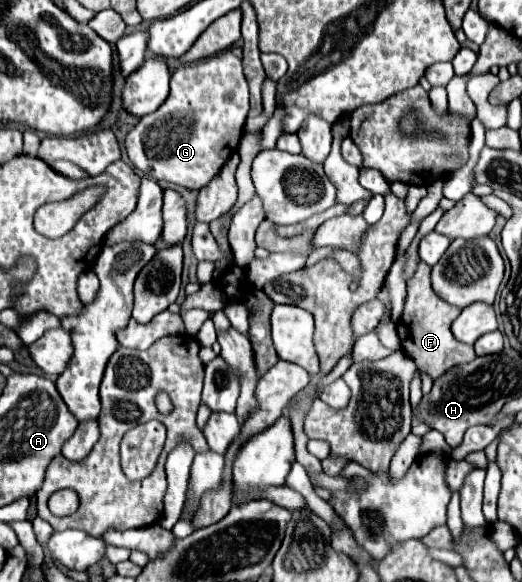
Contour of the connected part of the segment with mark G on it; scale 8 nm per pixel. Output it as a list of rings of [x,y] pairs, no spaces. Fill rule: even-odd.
[[[222,51],[214,57],[190,65],[180,65],[172,73],[168,99],[162,103],[160,109],[142,117],[136,123],[136,127],[126,137],[126,151],[130,161],[144,175],[156,181],[182,185],[186,189],[202,189],[218,175],[224,161],[236,151],[242,137],[246,115],[248,115],[248,83],[242,73],[242,61],[230,51]]]

